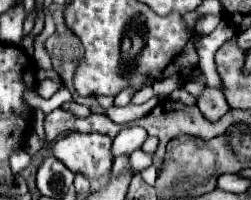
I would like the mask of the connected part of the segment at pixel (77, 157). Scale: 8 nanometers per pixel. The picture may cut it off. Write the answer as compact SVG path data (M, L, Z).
M70 132L50 146L52 154L60 158L74 174L84 174L90 180L104 180L112 168L112 138L104 134Z

